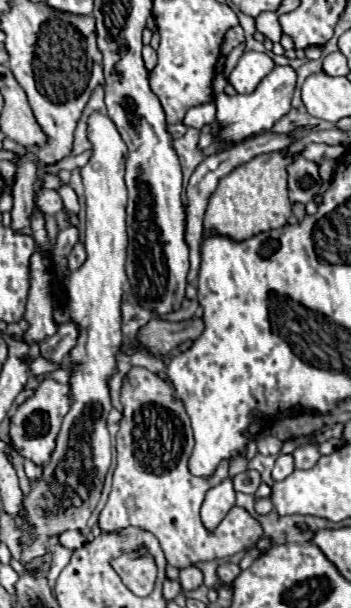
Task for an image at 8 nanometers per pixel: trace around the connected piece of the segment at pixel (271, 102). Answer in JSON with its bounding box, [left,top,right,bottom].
[215,65,295,145]

